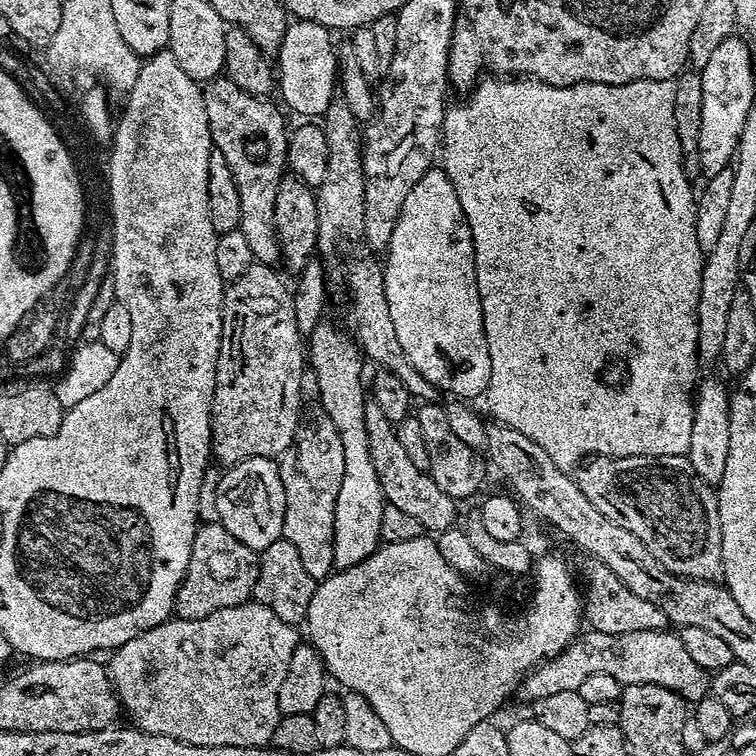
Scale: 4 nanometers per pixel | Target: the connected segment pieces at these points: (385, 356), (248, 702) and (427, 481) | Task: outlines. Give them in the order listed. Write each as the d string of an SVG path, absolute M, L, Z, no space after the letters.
M375 255L356 256L348 268L348 290L352 294L352 324L356 327L354 339L360 346L360 351L369 361L372 360L383 371L398 374L402 382L406 382L406 390L410 390L413 398L420 402L432 402L437 399L438 389L414 366L410 366L410 358L398 343L398 333L394 330L394 321L390 314L390 301L386 298L386 278L383 263Z
M255 602L230 606L226 610L214 610L214 614L206 614L206 618L181 620L169 618L163 624L146 630L138 638L126 642L121 648L111 653L112 661L107 661L108 676L112 679L112 686L116 689L116 696L120 700L121 709L126 713L133 725L142 732L169 736L175 740L186 742L190 746L246 746L247 748L262 748L271 745L272 735L278 726L281 714L278 710L278 689L282 686L282 678L286 678L286 670L290 667L290 654L294 654L298 637L297 629L291 624L282 622L274 610Z
M369 399L364 405L366 410L366 434L370 437L370 459L374 462L374 470L378 473L378 482L382 486L382 494L385 501L405 514L410 514L417 522L422 522L425 533L439 534L453 527L457 523L456 508L457 501L450 498L438 487L438 482L427 472L418 470L414 462L406 454L402 442L396 437L396 425L382 414L378 402Z

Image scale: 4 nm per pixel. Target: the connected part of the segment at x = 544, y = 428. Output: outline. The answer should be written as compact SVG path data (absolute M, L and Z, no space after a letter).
M488 78L488 79L492 79L492 80L484 80L484 79L481 79L481 80L480 80L480 81L479 81L479 83L477 83L477 85L476 85L476 87L475 87L475 88L473 88L473 89L471 89L471 91L469 91L469 92L468 92L468 93L467 93L467 96L466 96L466 98L464 98L464 99L468 99L468 100L464 100L464 101L462 101L462 102L461 102L461 104L456 104L456 105L454 105L454 106L453 106L453 108L452 108L452 105L451 105L451 107L449 107L449 108L448 108L448 109L447 109L447 111L445 111L445 113L444 113L444 130L443 130L443 133L442 133L442 160L443 160L443 156L444 156L444 161L442 161L442 167L443 167L443 170L444 170L444 172L445 172L445 174L447 174L447 175L448 175L448 177L449 177L449 178L450 178L450 182L454 182L454 190L458 190L458 202L462 202L462 210L463 210L463 211L464 211L464 220L465 220L465 221L466 221L466 223L467 223L467 224L468 224L468 225L469 225L469 226L470 226L470 234L471 234L471 235L472 235L472 237L473 237L473 238L474 238L474 262L475 262L475 263L476 263L476 273L477 273L477 274L478 274L478 294L479 294L479 295L480 295L480 297L481 297L481 298L482 298L482 314L483 314L483 315L484 315L484 329L485 329L485 330L486 330L486 346L487 346L487 347L488 347L488 349L489 349L489 350L490 350L490 382L489 382L489 383L488 383L488 390L487 390L487 393L486 393L486 401L487 401L487 400L488 400L488 408L489 408L489 410L490 410L490 411L492 411L492 416L493 416L493 417L492 417L492 418L491 418L491 419L492 419L492 420L493 420L493 421L495 421L495 423L497 423L497 424L505 424L505 425L506 425L506 426L510 426L510 427L511 427L511 428L513 428L513 429L514 429L514 430L518 430L518 434L526 434L526 438L530 438L530 442L538 442L538 446L542 446L542 450L546 450L546 454L550 454L550 459L551 459L551 460L552 460L552 461L553 461L553 462L554 462L554 466L558 466L558 467L559 467L559 468L563 468L563 469L565 469L565 470L572 470L572 469L575 469L575 468L576 468L576 467L577 467L577 465L579 465L579 464L580 464L580 463L581 463L581 461L583 461L583 460L584 460L584 459L585 459L585 458L591 458L591 457L593 457L593 456L683 456L683 455L685 455L685 453L687 453L687 450L688 450L688 447L689 447L689 446L690 446L690 426L691 426L691 425L692 425L692 406L693 406L693 403L694 403L694 393L695 393L695 392L696 392L696 390L697 390L697 388L698 388L698 375L697 375L697 376L696 376L696 368L697 368L697 369L698 369L698 361L697 361L697 359L696 359L696 355L697 355L697 354L698 354L698 298L699 298L699 297L700 297L700 287L701 287L701 286L702 286L702 270L703 270L703 269L704 269L704 257L705 257L705 255L706 255L706 254L705 254L705 253L704 253L704 251L702 251L702 249L700 249L700 243L699 243L699 242L698 242L698 230L697 230L697 229L696 229L696 197L697 197L697 193L696 193L696 192L695 192L695 191L694 191L694 188L693 188L693 192L692 192L692 184L691 184L691 182L690 182L690 181L688 181L688 180L691 180L691 179L690 179L690 174L689 174L689 173L688 173L688 172L687 172L687 171L686 171L686 170L685 170L685 169L684 169L684 147L682 147L682 145L681 145L681 144L680 144L680 139L679 139L679 138L678 138L678 134L677 134L677 133L676 133L676 119L675 119L675 118L674 118L674 98L675 98L675 97L676 97L676 85L675 85L675 83L673 83L673 81L671 81L671 80L639 80L639 81L638 81L638 82L626 82L626 83L625 83L625 84L599 84L599 83L598 83L598 82L582 82L582 83L581 83L581 84L571 84L571 85L570 85L570 86L562 86L562 87L561 87L561 88L559 88L559 87L558 87L558 86L552 86L552 85L550 85L550 84L544 84L544 83L542 83L542 82L541 82L541 80L534 80L534 79L531 79L531 78Z

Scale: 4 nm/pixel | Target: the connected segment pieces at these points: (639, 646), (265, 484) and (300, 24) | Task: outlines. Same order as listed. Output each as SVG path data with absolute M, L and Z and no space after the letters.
M584 630L576 639L569 642L558 655L537 664L519 685L519 695L524 695L528 702L547 698L549 694L559 694L565 690L579 692L583 680L590 678L590 674L611 674L618 678L621 686L625 684L654 684L666 686L674 690L685 701L695 702L703 696L709 695L710 676L698 662L692 661L690 653L682 647L682 638L672 630L634 630L630 634L602 634L591 630Z
M259 456L231 465L221 475L216 505L218 523L226 526L238 542L250 546L257 554L263 552L270 542L281 539L284 534L286 490L282 486L279 463L271 456Z
M310 20L291 21L276 53L278 92L283 100L304 118L323 117L338 88L339 59L331 31Z

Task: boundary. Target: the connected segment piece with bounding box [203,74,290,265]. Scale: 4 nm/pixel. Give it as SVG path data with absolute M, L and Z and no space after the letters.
M221 74L215 80L203 85L206 102L206 118L208 129L212 135L215 148L222 150L222 158L226 158L226 166L230 166L230 174L234 174L234 182L240 195L240 226L242 234L246 234L253 261L261 264L275 265L280 260L280 243L276 237L276 203L278 202L278 186L280 179L288 168L289 125L284 125L284 116L271 103L271 99L254 94L246 94L242 86L238 86L227 75Z

